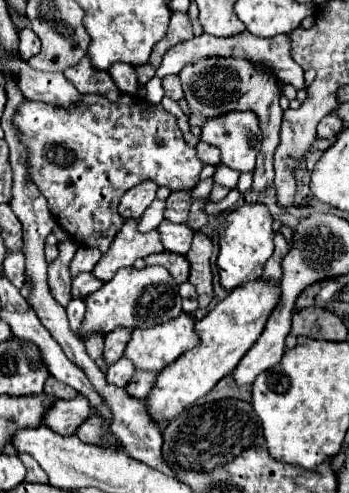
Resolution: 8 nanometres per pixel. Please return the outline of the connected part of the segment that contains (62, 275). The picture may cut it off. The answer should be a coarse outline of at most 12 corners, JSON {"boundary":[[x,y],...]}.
{"boundary":[[74,241],[58,245],[60,255],[48,267],[52,297],[68,307],[68,265],[78,249]]}

